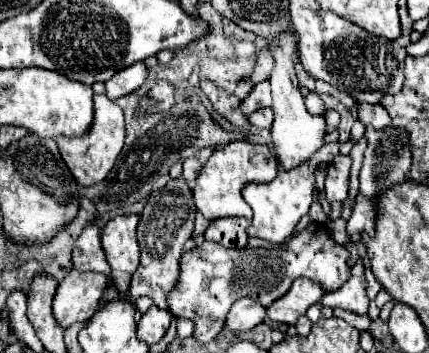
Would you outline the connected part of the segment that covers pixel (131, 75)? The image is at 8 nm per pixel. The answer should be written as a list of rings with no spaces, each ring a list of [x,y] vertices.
[[[133,64],[133,68],[125,68],[125,72],[117,72],[117,76],[113,76],[113,80],[107,80],[107,98],[117,100],[121,96],[131,94],[133,90],[137,90],[147,78],[145,72],[145,64]]]

